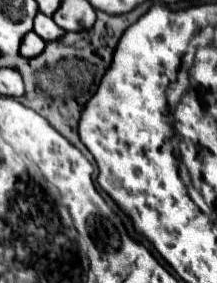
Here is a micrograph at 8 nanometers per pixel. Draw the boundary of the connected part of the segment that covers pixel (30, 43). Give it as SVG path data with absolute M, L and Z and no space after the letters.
M30 31L24 37L22 45L20 45L20 55L24 55L24 57L36 57L36 55L40 55L44 51L44 47L46 47L44 39L38 37L34 31Z

